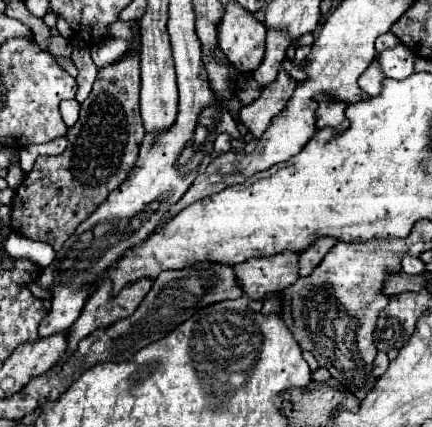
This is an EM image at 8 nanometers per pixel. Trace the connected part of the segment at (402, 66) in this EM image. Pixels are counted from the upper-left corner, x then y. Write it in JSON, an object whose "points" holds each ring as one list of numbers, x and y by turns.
{"points":[[402,43,380,55,380,67,390,79,406,79,414,71,414,53]]}

